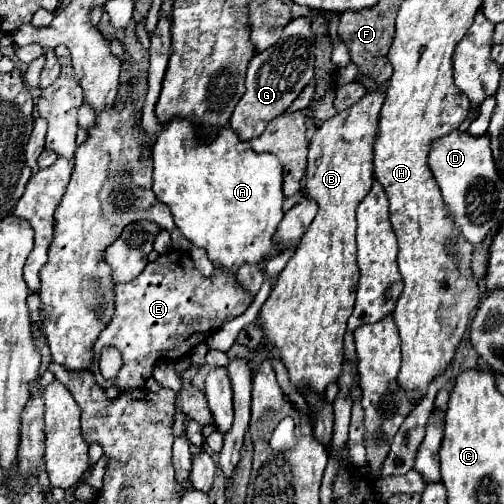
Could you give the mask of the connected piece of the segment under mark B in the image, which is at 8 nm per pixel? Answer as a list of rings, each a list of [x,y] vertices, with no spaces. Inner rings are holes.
[[[384,90],[366,92],[354,106],[324,120],[314,132],[304,194],[318,204],[318,214],[260,310],[262,332],[280,350],[290,382],[296,388],[308,384],[316,394],[336,382],[342,370],[344,332],[358,286],[354,212],[374,184],[374,140],[384,96]]]

